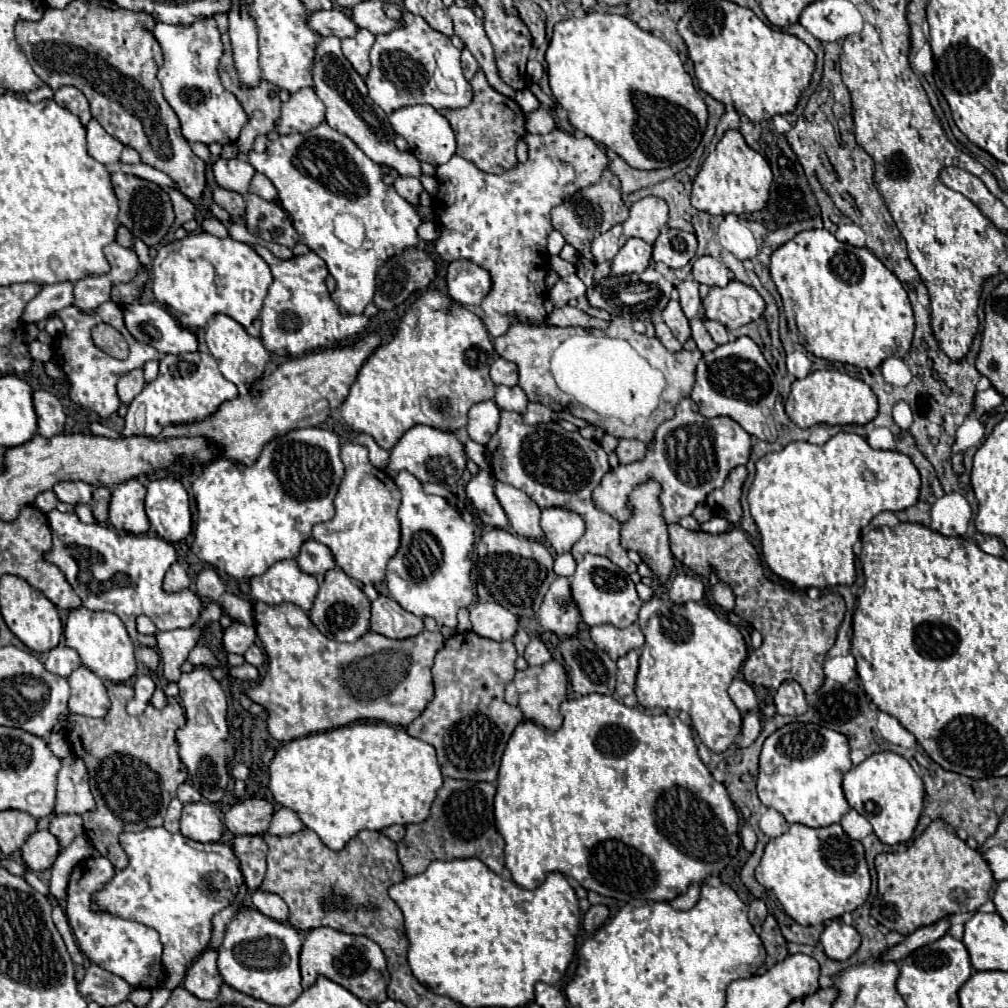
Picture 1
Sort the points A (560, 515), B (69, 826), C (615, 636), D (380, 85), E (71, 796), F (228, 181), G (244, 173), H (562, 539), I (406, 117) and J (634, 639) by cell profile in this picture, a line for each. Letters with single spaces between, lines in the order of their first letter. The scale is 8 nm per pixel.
A H
B
C J
D
E
F G
I

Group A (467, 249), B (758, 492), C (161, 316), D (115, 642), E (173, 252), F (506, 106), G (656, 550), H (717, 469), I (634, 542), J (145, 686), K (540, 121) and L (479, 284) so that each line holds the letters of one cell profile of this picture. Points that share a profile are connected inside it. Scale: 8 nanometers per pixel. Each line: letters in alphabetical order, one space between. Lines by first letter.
A
B
C
D
E
F
G I
H
J
K
L

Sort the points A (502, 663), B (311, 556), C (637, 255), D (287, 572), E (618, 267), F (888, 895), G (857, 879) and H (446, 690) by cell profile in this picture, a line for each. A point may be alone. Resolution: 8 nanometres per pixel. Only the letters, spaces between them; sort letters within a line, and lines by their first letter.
A H
B
C E
D
F
G

